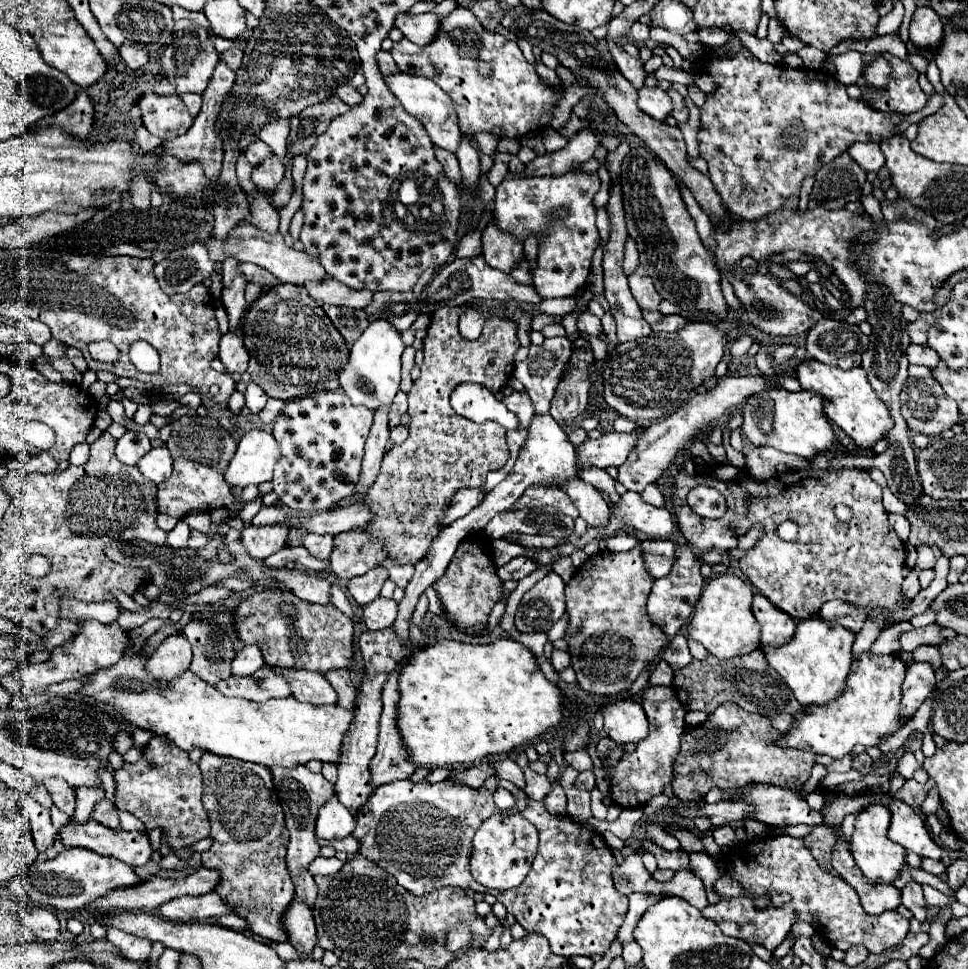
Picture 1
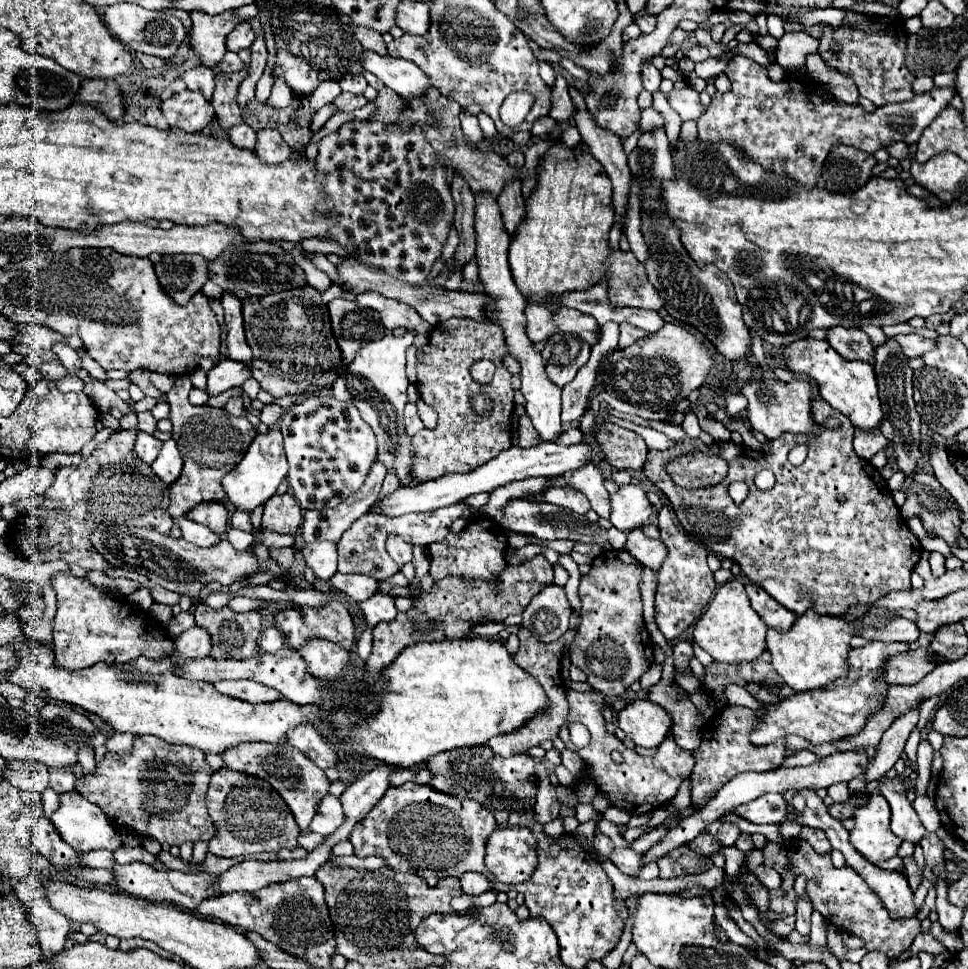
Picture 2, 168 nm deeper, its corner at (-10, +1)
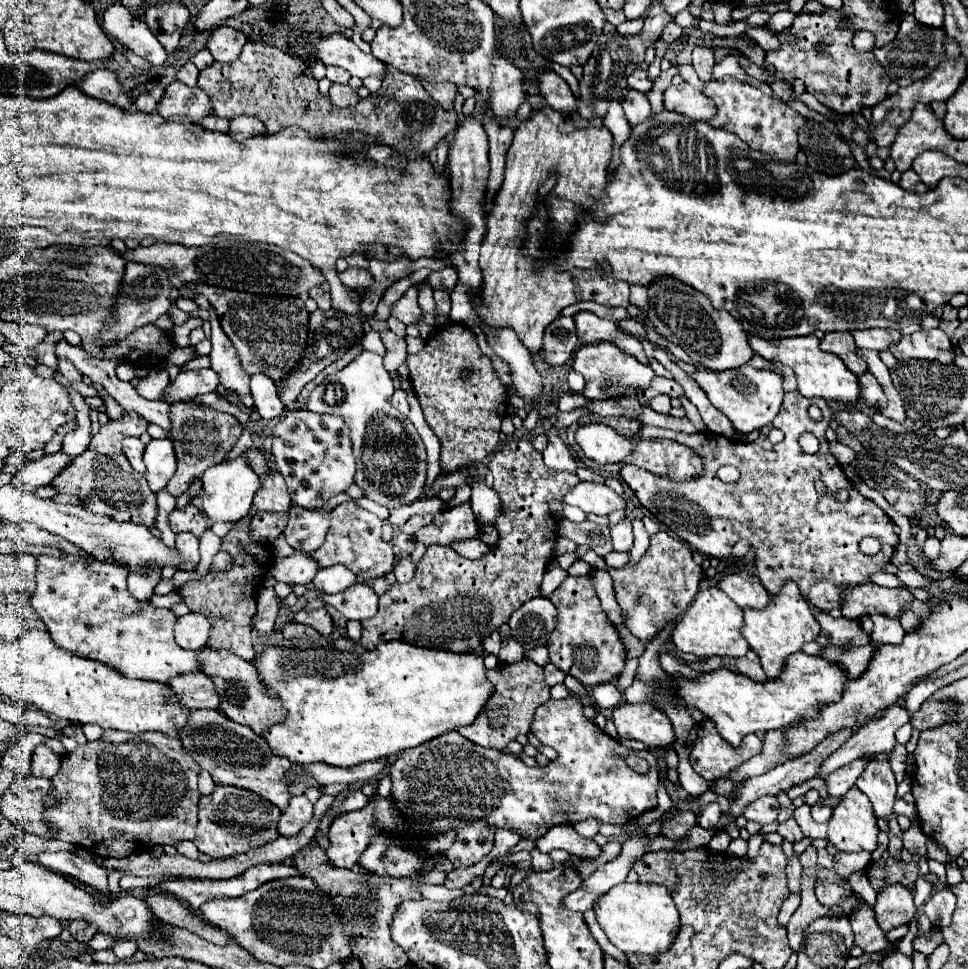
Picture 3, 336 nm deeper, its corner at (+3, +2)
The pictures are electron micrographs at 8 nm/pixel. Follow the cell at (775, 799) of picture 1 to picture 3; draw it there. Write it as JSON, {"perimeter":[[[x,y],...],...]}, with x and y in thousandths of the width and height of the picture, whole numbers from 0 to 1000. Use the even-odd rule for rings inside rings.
{"perimeter":[[[924,911],[917,913],[905,930],[905,950],[911,961],[919,961],[930,955],[938,955],[946,944],[946,934],[942,920],[938,920],[934,913]]]}

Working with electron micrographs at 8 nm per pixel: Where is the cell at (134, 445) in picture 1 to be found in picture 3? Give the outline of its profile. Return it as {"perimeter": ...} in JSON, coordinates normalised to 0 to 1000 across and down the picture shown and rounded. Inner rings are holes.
{"perimeter":[[[130,451],[126,455],[126,465],[130,470],[130,474],[134,476],[136,484],[140,484],[143,488],[151,486],[151,480],[147,476],[147,467],[149,467],[149,457],[143,451]]]}

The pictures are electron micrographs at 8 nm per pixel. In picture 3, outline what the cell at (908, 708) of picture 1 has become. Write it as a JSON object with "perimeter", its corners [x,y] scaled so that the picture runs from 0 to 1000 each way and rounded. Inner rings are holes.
{"perimeter":[[[888,781],[880,787],[868,792],[868,796],[862,796],[860,800],[855,800],[855,804],[851,804],[855,820],[857,822],[870,822],[884,808],[884,804],[888,802],[888,798],[893,796],[895,789],[897,789],[897,783]]]}

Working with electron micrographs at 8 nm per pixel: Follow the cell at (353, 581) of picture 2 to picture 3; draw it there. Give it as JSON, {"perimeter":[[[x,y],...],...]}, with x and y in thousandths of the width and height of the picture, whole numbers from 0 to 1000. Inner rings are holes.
{"perimeter":[[[343,583],[343,585],[329,587],[326,595],[322,598],[322,604],[326,610],[343,614],[343,612],[355,610],[366,600],[368,600],[368,593],[364,593],[364,589],[360,589],[355,583]]]}

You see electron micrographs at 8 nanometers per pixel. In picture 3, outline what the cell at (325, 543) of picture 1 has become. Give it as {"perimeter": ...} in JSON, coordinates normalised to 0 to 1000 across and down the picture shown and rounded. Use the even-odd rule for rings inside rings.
{"perimeter":[[[306,569],[295,577],[285,577],[283,583],[279,585],[279,593],[285,600],[298,602],[298,604],[318,604],[322,602],[326,589],[329,589],[326,579],[312,569]]]}

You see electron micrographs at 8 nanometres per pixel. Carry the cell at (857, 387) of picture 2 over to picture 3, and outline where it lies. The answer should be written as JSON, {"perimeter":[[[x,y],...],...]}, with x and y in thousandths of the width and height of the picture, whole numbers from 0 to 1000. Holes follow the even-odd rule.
{"perimeter":[[[843,346],[818,348],[818,350],[800,350],[800,352],[775,348],[775,358],[779,360],[781,366],[789,368],[791,373],[806,373],[806,375],[818,379],[822,385],[824,404],[831,410],[849,410],[853,414],[870,414],[874,418],[882,418],[886,408],[888,408],[886,389],[870,375],[868,368],[847,362],[847,350]]]}

